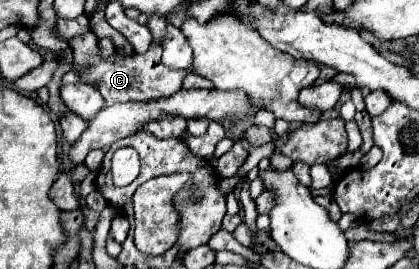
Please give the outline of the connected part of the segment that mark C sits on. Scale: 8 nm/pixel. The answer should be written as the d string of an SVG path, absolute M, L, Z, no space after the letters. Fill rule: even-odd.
M87 32L85 36L77 36L75 40L69 42L73 50L73 56L75 64L75 72L79 74L79 78L85 82L85 84L97 84L97 88L103 99L105 100L105 106L111 106L116 103L123 103L128 101L143 101L161 98L161 96L171 96L175 92L181 90L181 82L183 82L183 76L191 72L191 68L185 68L185 70L171 70L167 68L163 62L161 62L161 46L155 46L151 44L151 48L145 52L145 54L133 54L133 56L109 56L107 60L103 60L101 52L98 48L98 38L93 32Z

